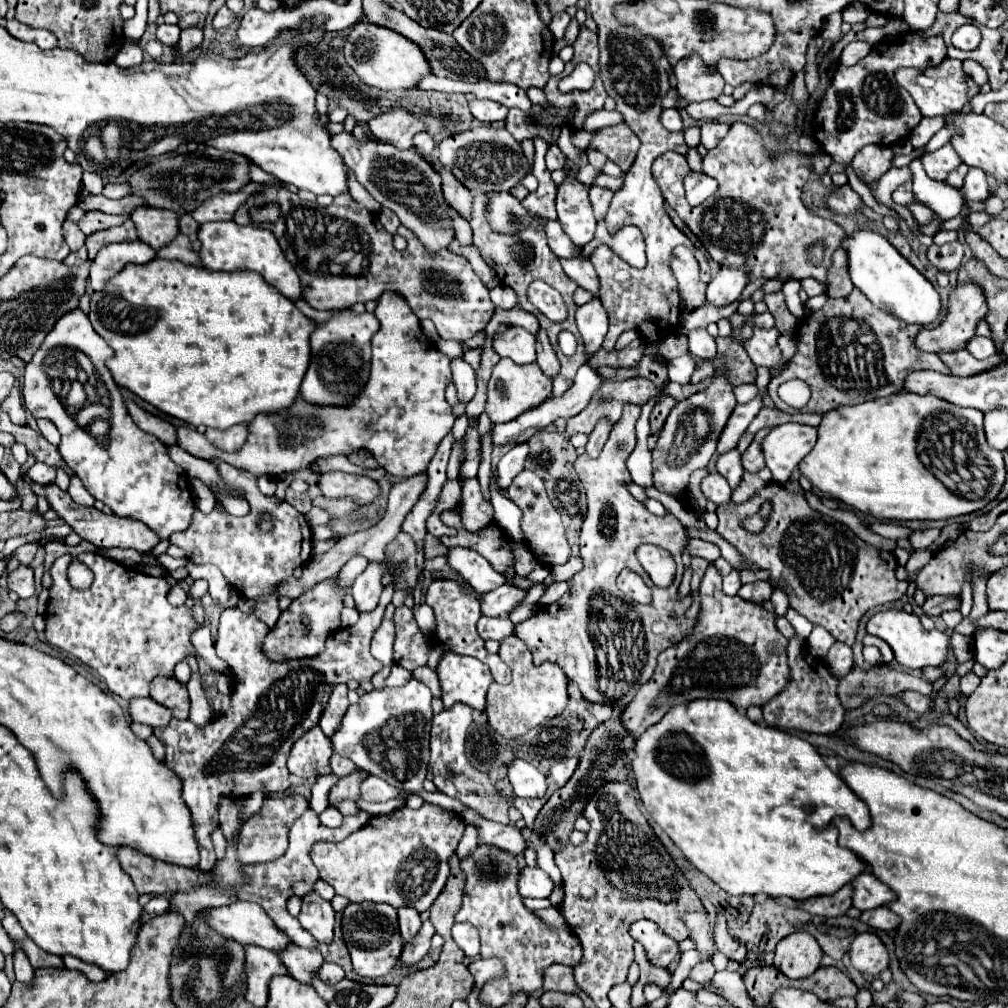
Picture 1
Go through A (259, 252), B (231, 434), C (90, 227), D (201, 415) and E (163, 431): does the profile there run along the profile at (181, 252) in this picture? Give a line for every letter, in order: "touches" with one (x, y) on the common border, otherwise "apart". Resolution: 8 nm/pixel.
A: touches (200, 259)
B: apart
C: apart
D: touches (179, 260)
E: apart

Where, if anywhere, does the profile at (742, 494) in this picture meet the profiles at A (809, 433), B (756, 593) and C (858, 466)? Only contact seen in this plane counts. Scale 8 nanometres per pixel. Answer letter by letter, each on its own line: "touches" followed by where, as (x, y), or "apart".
A: touches (771, 473)
B: apart
C: apart

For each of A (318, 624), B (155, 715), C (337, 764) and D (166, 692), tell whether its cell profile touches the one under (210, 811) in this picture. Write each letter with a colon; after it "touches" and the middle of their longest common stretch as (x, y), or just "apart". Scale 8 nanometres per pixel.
A: touches (294, 658)
B: touches (163, 726)
C: apart
D: touches (180, 719)

